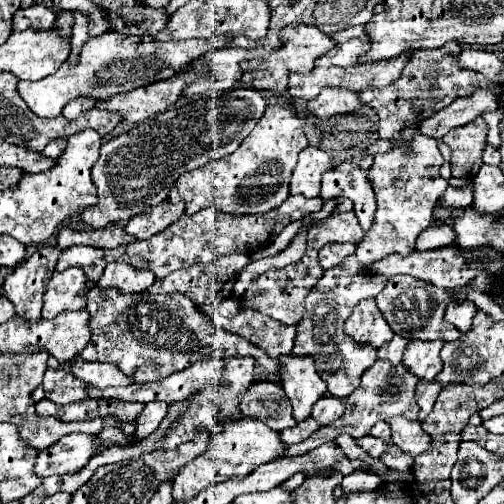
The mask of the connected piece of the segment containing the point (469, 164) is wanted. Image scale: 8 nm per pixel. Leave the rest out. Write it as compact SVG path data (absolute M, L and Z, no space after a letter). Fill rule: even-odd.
M475 118L467 126L459 126L447 132L443 142L451 148L451 174L455 178L473 178L483 160L483 148L487 144L487 124L483 118Z

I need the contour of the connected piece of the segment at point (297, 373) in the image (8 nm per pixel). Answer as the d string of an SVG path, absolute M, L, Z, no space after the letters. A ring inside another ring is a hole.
M283 356L281 362L281 386L291 400L293 418L297 422L311 416L313 404L325 396L327 384L319 378L315 362L311 358L291 358Z

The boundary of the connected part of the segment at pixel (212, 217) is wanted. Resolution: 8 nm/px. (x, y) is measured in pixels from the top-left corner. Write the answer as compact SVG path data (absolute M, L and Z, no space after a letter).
M289 196L279 210L271 210L271 214L259 214L259 216L243 216L243 218L231 218L227 214L211 214L203 218L203 214L195 214L191 218L181 216L177 222L173 222L163 234L155 234L147 240L137 240L131 244L117 246L115 250L95 250L89 246L73 246L61 252L59 262L55 270L65 270L69 266L79 266L83 268L85 276L93 282L97 282L105 270L107 264L111 262L125 262L137 270L149 270L153 272L155 278L165 278L167 274L183 268L183 266L193 266L193 264L209 264L219 256L231 254L231 252L241 252L241 254L253 254L273 242L273 238L291 222L303 220L305 216L319 212L323 206L323 200L317 198L303 198L303 196Z

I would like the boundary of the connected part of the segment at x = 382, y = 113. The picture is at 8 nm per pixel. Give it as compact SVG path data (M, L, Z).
M455 41L447 42L437 50L417 50L405 70L401 72L399 80L383 90L365 88L359 92L359 100L363 106L369 106L379 116L379 138L393 138L399 134L403 126L419 124L421 120L433 116L433 110L449 106L459 96L469 96L477 86L485 88L485 82L479 84L477 74L459 68L458 57L462 48Z

